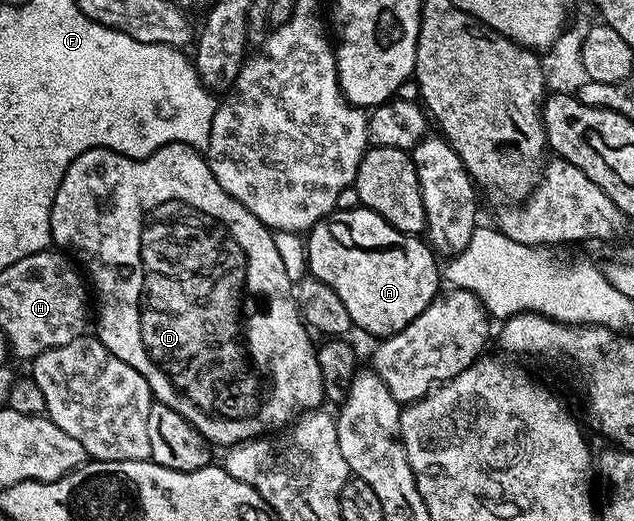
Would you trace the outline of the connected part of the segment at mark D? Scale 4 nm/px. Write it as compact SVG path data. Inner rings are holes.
M175 143L157 149L150 157L125 157L123 153L109 151L81 153L68 167L56 191L50 216L50 240L59 250L70 251L70 248L74 248L73 256L86 264L85 272L88 277L90 272L94 280L94 289L98 292L98 340L108 347L108 351L112 351L112 355L116 355L116 359L124 359L128 367L144 375L157 404L180 411L180 415L184 415L184 419L188 419L188 423L192 423L192 427L196 427L196 431L200 431L200 435L204 435L211 446L233 447L244 441L252 441L255 437L273 434L287 428L299 415L317 410L321 406L318 404L323 404L326 392L320 375L318 351L315 342L310 342L311 332L298 312L292 282L288 279L288 271L284 271L280 251L276 251L274 233L260 223L256 215L236 203L236 199L232 199L232 195L228 195L220 183L216 183L209 160L199 150Z

